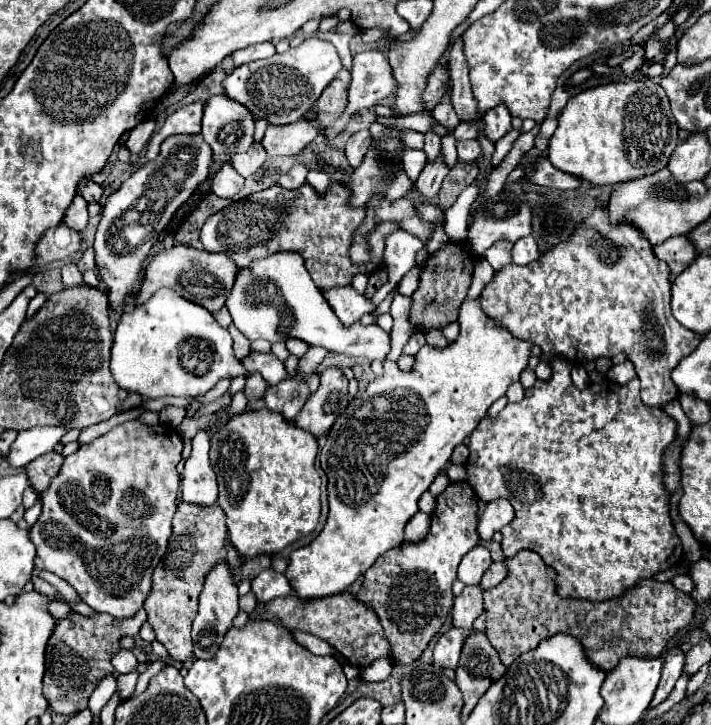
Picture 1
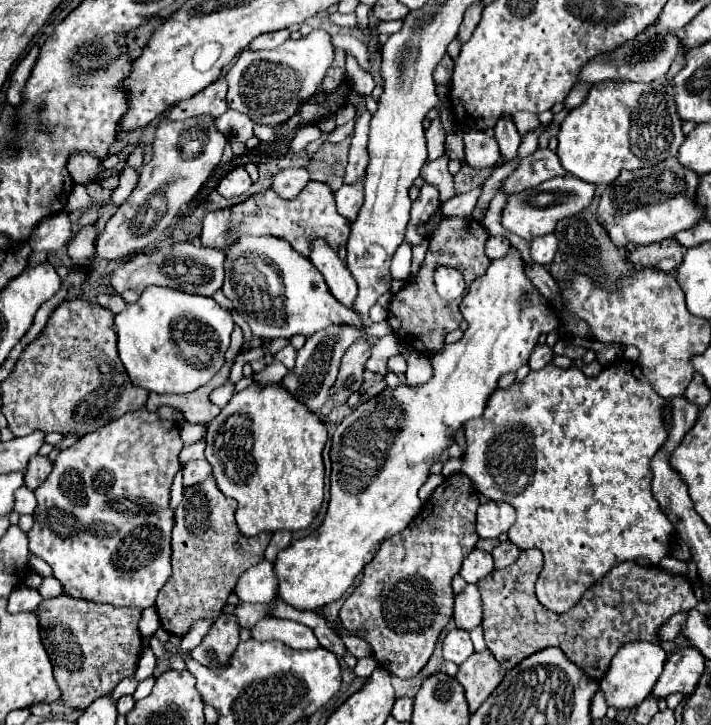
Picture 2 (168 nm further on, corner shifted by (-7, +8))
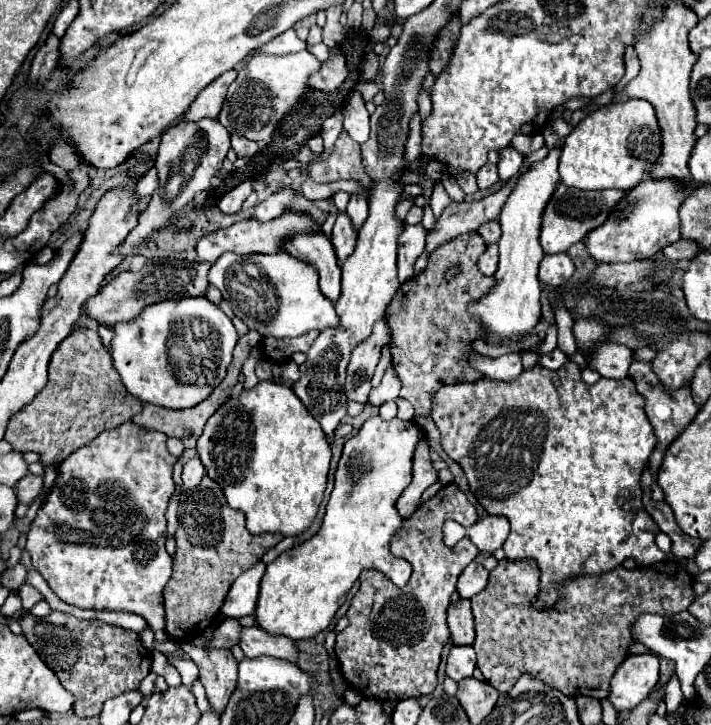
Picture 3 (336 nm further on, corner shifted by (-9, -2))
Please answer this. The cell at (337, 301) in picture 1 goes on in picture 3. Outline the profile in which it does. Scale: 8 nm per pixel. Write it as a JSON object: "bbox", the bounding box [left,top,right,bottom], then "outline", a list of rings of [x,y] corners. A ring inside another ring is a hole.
{"bbox":[285,234,341,302],"outline":[[[297,234],[285,246],[285,252],[311,264],[319,274],[319,288],[331,300],[337,302],[341,294],[341,268],[335,258],[333,244],[319,234]]]}

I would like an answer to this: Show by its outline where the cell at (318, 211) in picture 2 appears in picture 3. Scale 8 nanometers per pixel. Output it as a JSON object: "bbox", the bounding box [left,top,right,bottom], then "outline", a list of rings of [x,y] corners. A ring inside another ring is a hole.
{"bbox":[195,210,321,262],"outline":[[[287,210],[285,214],[281,214],[279,218],[273,218],[269,222],[261,222],[255,218],[245,218],[239,220],[235,224],[231,224],[229,228],[205,234],[199,242],[197,242],[197,258],[195,262],[215,262],[221,254],[225,252],[235,252],[235,254],[275,254],[283,250],[283,244],[293,238],[295,234],[313,234],[319,232],[321,224],[317,220],[313,220],[307,212],[293,212]]]}

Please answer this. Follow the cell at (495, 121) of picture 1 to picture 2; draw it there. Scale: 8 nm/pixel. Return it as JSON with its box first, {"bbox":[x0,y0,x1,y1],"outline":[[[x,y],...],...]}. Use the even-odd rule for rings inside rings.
{"bbox":[495,118,521,162],"outline":[[[505,118],[505,120],[497,122],[497,126],[495,126],[495,140],[499,142],[503,162],[511,162],[511,160],[517,158],[521,136],[519,136],[519,132],[517,132],[517,128],[515,128],[511,118]]]}

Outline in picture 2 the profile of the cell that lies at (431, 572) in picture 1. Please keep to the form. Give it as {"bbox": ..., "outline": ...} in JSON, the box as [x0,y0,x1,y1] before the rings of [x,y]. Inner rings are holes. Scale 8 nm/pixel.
{"bbox":[339,472,479,678],"outline":[[[459,472],[445,478],[445,482],[439,488],[435,488],[435,492],[423,504],[417,518],[405,530],[387,538],[381,544],[379,552],[367,564],[367,570],[363,570],[361,584],[353,590],[353,594],[343,602],[339,610],[339,620],[345,626],[345,630],[363,638],[371,648],[373,660],[397,678],[413,678],[423,670],[423,666],[435,650],[439,632],[451,620],[455,598],[451,590],[451,580],[479,540],[475,532],[477,506],[477,492],[465,474]]]}

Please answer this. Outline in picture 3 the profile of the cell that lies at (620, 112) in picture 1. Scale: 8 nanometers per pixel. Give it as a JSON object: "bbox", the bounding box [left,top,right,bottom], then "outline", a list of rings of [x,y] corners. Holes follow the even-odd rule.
{"bbox":[559,100,663,190],"outline":[[[647,100],[611,102],[587,114],[565,138],[559,158],[561,182],[581,190],[629,190],[649,178],[663,154],[659,120]]]}

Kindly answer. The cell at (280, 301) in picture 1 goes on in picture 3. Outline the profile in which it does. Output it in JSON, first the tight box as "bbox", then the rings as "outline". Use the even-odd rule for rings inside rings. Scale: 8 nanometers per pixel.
{"bbox":[209,252,339,338],"outline":[[[227,252],[209,270],[209,282],[221,290],[225,300],[229,300],[235,316],[263,338],[295,338],[311,330],[321,332],[339,326],[335,306],[321,294],[317,280],[311,266],[287,252],[247,256]]]}

